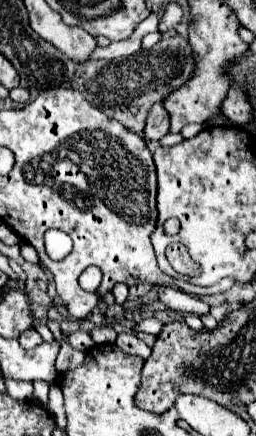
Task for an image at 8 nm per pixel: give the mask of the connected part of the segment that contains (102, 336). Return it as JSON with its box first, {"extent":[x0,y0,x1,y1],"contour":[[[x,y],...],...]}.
{"extent":[92,324,116,344],"contour":[[[102,324],[100,328],[94,328],[92,330],[92,340],[96,344],[108,344],[108,342],[114,342],[116,340],[116,332],[112,328],[108,328],[106,324]]]}

